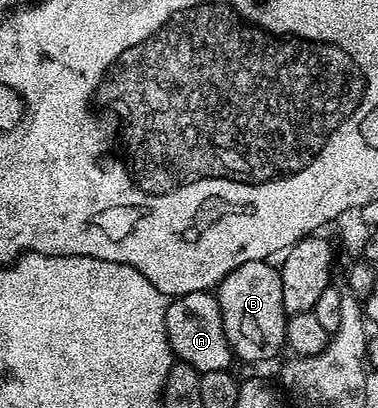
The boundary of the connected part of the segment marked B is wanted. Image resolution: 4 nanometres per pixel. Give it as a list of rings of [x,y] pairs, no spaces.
[[[270,260],[244,262],[244,266],[236,266],[236,270],[232,270],[218,283],[216,295],[220,314],[224,318],[224,334],[228,338],[228,346],[239,361],[257,365],[260,360],[270,360],[278,351],[283,351],[286,343],[288,314],[284,310],[284,290],[280,286],[280,271],[272,265]]]

